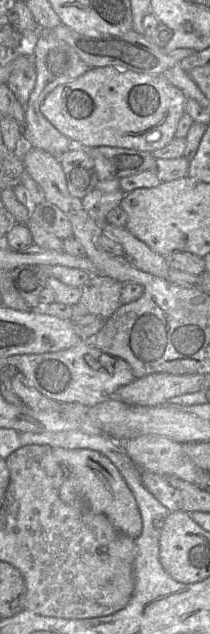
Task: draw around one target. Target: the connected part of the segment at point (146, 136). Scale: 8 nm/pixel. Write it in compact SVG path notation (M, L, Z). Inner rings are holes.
M112 66L90 68L75 80L57 86L41 103L44 117L63 135L82 148L100 146L154 152L167 146L174 138L179 120L185 113L186 97L161 75L137 73Z

